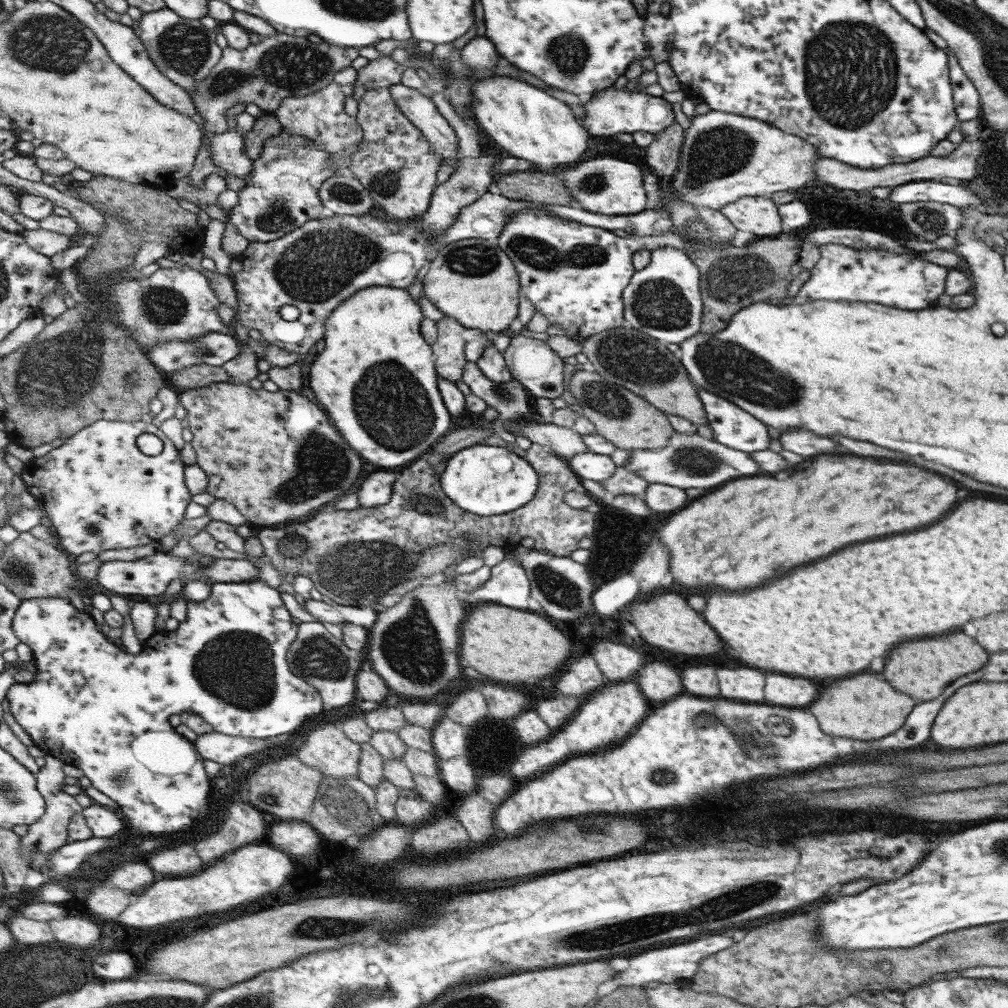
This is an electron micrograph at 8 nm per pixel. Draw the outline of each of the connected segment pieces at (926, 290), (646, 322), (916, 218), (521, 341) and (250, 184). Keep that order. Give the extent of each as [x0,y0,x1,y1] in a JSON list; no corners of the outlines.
[[787,244,949,310],[623,246,702,344],[899,201,962,242],[504,335,565,398],[227,131,337,242]]

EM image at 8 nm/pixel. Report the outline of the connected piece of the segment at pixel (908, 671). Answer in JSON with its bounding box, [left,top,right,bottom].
[883,632,987,702]

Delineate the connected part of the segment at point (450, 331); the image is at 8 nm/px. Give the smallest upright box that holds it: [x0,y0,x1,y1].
[432,315,466,383]

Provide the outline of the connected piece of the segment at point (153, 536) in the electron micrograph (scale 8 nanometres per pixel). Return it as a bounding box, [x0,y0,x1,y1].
[20,419,191,557]

